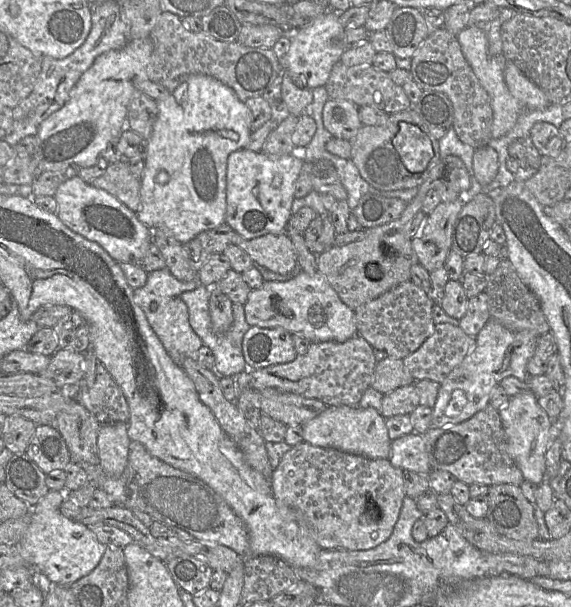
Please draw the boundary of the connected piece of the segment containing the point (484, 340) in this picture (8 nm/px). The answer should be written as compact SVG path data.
M490 318L475 337L475 345L470 352L440 384L436 403L432 408L431 425L442 428L445 425L458 424L468 420L490 403L493 389L506 377L514 376L520 380L528 381L527 364L535 352L538 337L528 331L510 331L496 320Z

